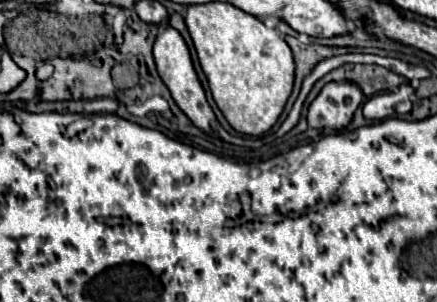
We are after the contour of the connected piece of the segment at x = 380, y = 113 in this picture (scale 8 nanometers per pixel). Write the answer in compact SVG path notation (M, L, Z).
M403 84L397 93L377 93L367 99L363 105L363 115L367 119L389 119L393 115L403 115L409 113L412 109L412 103L409 99L410 94L414 92L413 87L409 84Z

